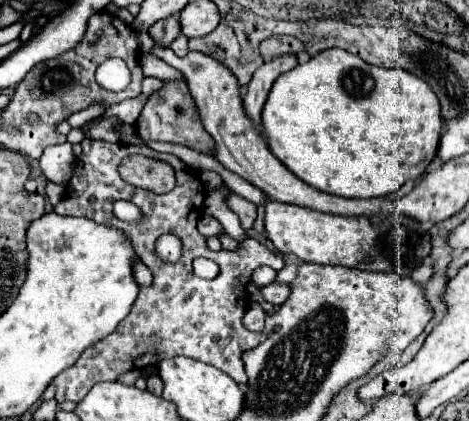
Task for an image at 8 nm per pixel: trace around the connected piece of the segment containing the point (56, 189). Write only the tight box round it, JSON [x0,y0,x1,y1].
[45,180,66,206]

